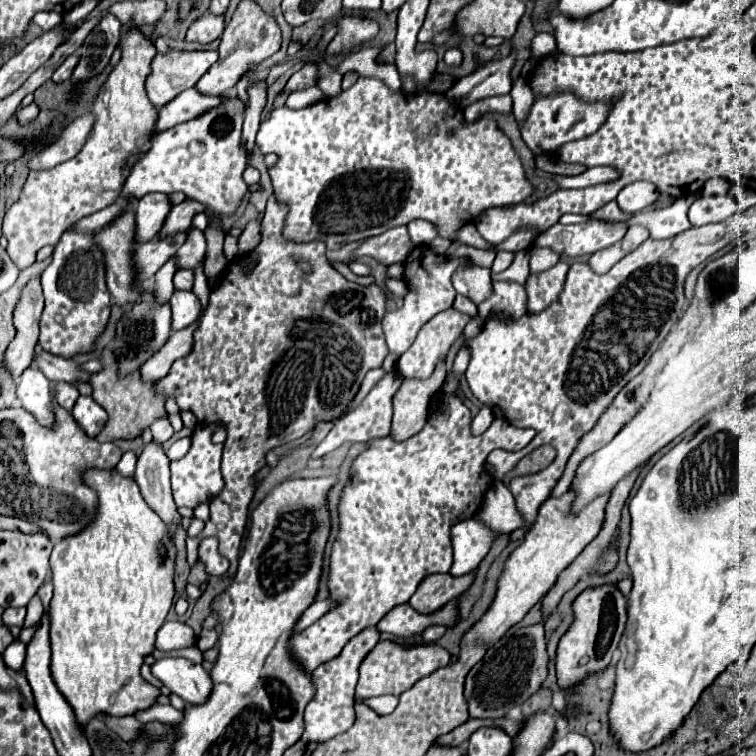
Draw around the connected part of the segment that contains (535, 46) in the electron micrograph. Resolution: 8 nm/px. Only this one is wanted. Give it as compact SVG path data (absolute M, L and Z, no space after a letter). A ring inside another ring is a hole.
M538 33L532 40L532 58L541 59L557 52L555 38L548 33Z

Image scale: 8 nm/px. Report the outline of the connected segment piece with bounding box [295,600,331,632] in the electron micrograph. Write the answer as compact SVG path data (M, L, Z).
M315 600L315 602L301 614L301 618L297 620L295 632L303 632L305 628L309 628L309 626L311 626L317 618L321 618L329 608L331 608L331 602L329 602L329 600Z

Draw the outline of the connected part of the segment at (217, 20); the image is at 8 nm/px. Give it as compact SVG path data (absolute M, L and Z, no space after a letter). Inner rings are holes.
M207 12L203 16L199 16L187 30L187 40L199 40L203 44L213 42L217 36L221 36L225 28L225 14L213 14Z

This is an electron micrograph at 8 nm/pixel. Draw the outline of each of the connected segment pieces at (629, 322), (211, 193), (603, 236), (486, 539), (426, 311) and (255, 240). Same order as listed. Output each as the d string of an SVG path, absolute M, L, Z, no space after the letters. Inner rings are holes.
M735 214L729 220L717 222L717 224L707 224L707 226L691 226L689 230L665 238L665 240L655 240L647 238L639 248L629 252L623 260L619 260L607 274L597 274L591 270L589 264L577 262L569 268L565 288L559 296L557 302L553 302L547 310L541 314L525 314L521 316L521 324L515 324L515 320L501 320L493 318L489 320L479 336L469 340L469 350L471 350L471 360L467 368L467 382L473 390L473 394L483 402L483 408L479 410L471 422L471 432L479 435L486 431L491 425L495 416L491 406L499 406L505 410L507 420L513 426L529 426L537 430L537 436L517 452L509 452L502 449L493 450L487 456L487 462L491 462L497 470L497 478L507 474L523 456L533 452L535 448L543 444L551 444L557 450L555 460L541 472L527 474L527 476L517 476L511 480L509 488L515 498L517 512L523 516L525 524L533 524L537 516L537 508L549 498L549 492L553 484L561 478L561 472L565 470L565 464L577 444L577 440L587 432L587 428L593 428L601 412L613 402L613 396L633 378L637 376L645 362L649 362L649 356L659 348L659 344L665 340L669 334L671 326L679 320L683 314L685 306L685 292L683 284L687 274L699 266L707 256L713 256L719 252L723 246L727 246L731 240L741 236L741 226L739 226L739 214ZM559 404L567 404L567 418L553 420L553 414Z
M223 96L223 102L205 110L197 118L167 130L155 130L151 148L139 156L125 180L123 198L135 198L149 192L183 192L199 200L221 216L233 216L247 192L243 170L247 166L247 148L241 142L245 104L237 96Z
M587 222L587 224L553 224L533 240L533 248L549 248L555 254L585 256L621 240L627 232L623 222Z
M475 518L455 524L451 528L451 544L453 544L453 556L455 556L451 574L461 576L475 570L477 564L489 552L493 538L495 538L495 532L489 532Z
M415 246L411 250L411 254L405 258L405 272L403 272L403 282L407 286L407 294L403 298L405 302L401 308L387 312L383 316L383 332L385 332L387 348L391 354L403 354L413 344L419 328L429 318L433 318L437 312L453 306L457 292L453 288L451 276L461 266L471 266L471 258L467 258L467 256L455 258L455 256L447 256L447 254L437 254L429 246Z
M254 219L248 223L242 234L238 237L238 248L246 254L255 248L261 240L261 221Z

